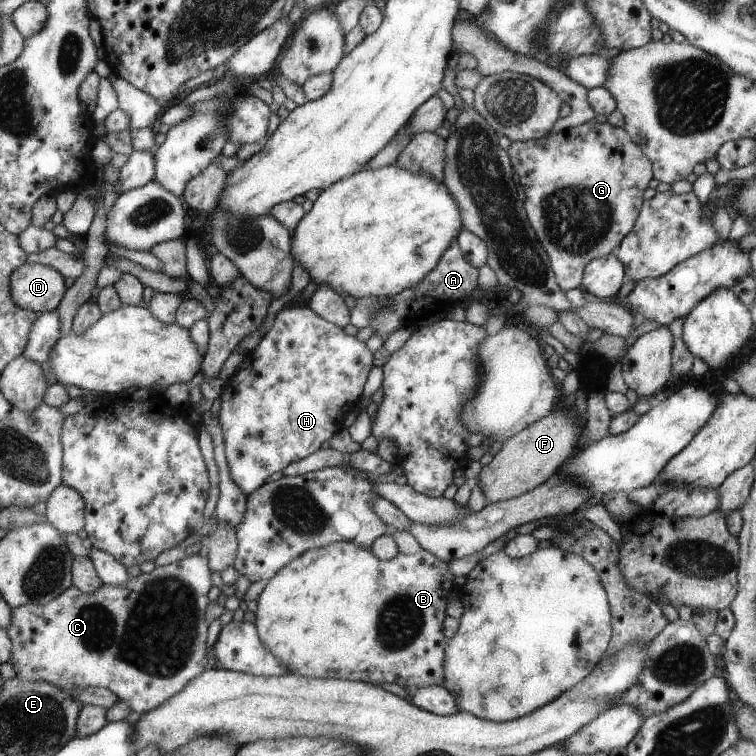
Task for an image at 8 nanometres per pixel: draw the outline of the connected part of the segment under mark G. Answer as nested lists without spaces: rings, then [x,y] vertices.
[[[595,119],[588,120],[576,128],[569,128],[558,134],[549,133],[547,137],[540,138],[539,140],[528,141],[512,141],[512,144],[508,146],[508,155],[511,159],[513,170],[518,173],[521,178],[521,183],[524,186],[526,192],[526,198],[523,202],[529,224],[534,228],[535,234],[542,244],[544,251],[548,254],[551,261],[551,268],[555,273],[556,283],[562,291],[568,291],[570,289],[578,289],[583,281],[583,274],[586,272],[586,267],[596,258],[600,256],[606,256],[606,254],[613,253],[619,248],[624,238],[631,233],[634,229],[636,218],[642,204],[644,204],[644,190],[648,187],[648,182],[652,180],[652,162],[644,155],[644,150],[631,138],[631,135],[624,128],[615,128],[608,122],[600,124]]]

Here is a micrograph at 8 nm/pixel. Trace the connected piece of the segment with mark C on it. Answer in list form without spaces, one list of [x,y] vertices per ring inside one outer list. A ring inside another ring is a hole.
[[[198,553],[154,568],[150,574],[130,578],[126,586],[103,583],[94,594],[88,595],[73,585],[48,604],[17,607],[9,630],[15,647],[12,663],[18,668],[17,677],[48,682],[70,693],[76,688],[106,688],[139,715],[163,705],[206,671],[206,594],[212,588],[210,574],[208,560]]]

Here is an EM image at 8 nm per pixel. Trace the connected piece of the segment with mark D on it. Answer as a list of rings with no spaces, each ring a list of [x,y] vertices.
[[[24,264],[12,276],[14,300],[27,310],[54,311],[67,293],[65,278],[52,266]]]

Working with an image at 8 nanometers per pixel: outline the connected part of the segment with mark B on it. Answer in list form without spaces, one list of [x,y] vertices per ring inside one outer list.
[[[349,541],[332,542],[321,548],[306,550],[304,554],[300,554],[300,557],[288,562],[288,565],[284,566],[268,582],[257,600],[258,611],[255,626],[259,630],[258,634],[264,642],[264,646],[288,666],[290,673],[297,673],[299,676],[363,681],[374,685],[398,684],[406,690],[415,690],[420,686],[442,686],[444,684],[444,650],[447,650],[446,638],[442,634],[442,622],[446,618],[448,594],[452,590],[452,584],[454,584],[454,574],[448,568],[448,562],[438,559],[422,548],[414,554],[398,552],[398,555],[391,560],[381,560],[368,546],[358,546],[356,542]]]

